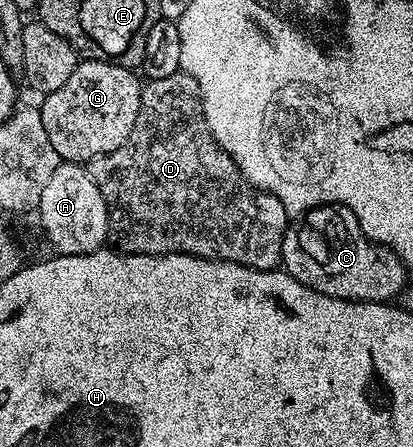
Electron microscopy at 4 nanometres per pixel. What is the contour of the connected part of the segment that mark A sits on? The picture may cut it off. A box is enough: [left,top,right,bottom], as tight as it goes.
[38,163,109,255]

